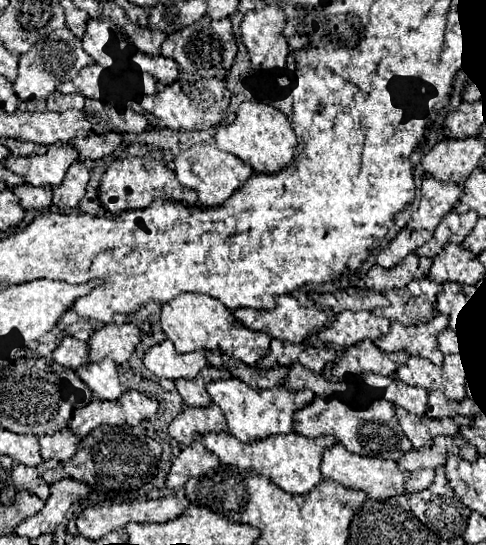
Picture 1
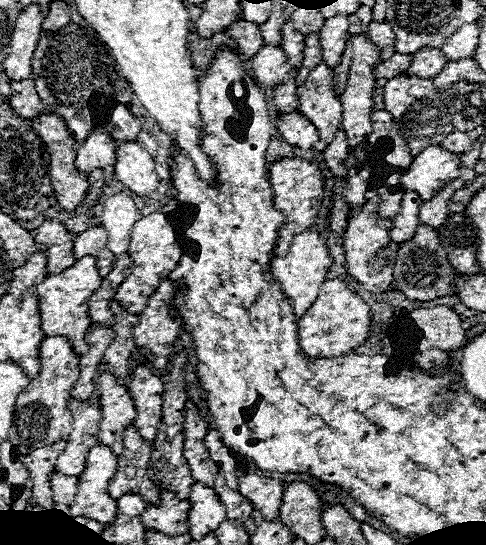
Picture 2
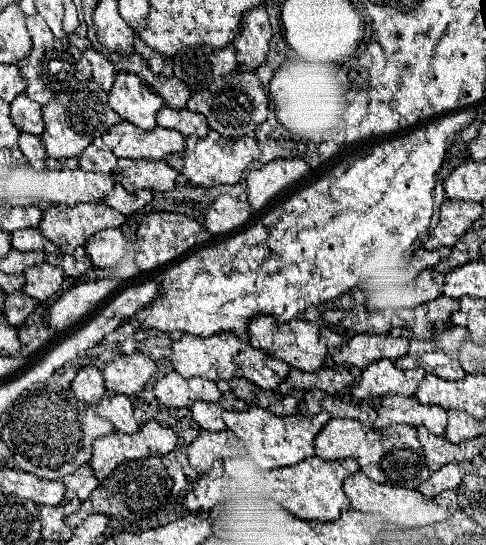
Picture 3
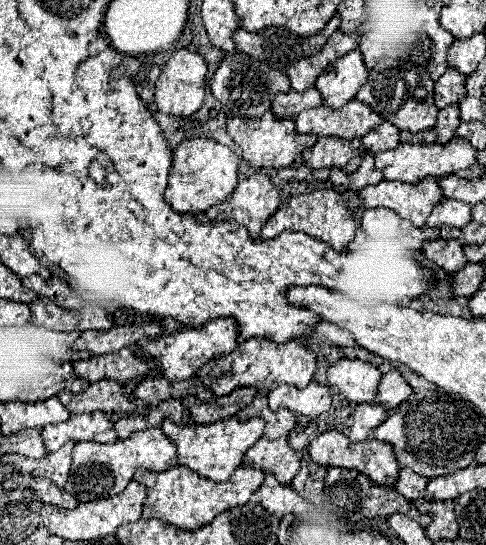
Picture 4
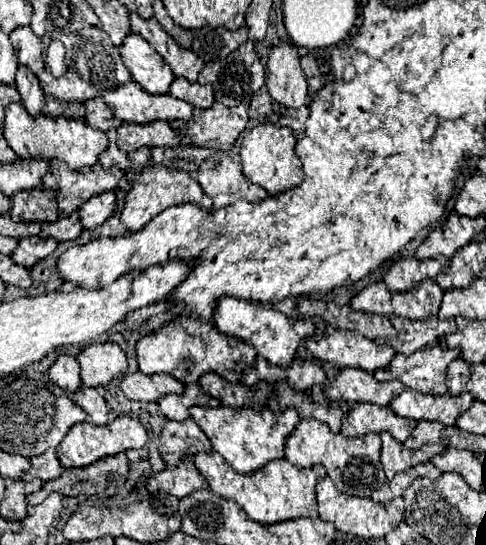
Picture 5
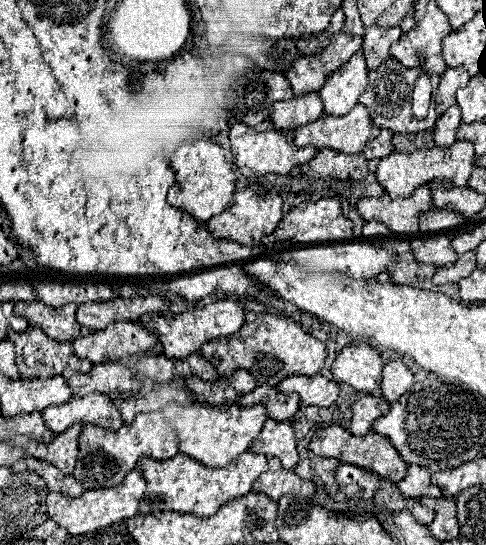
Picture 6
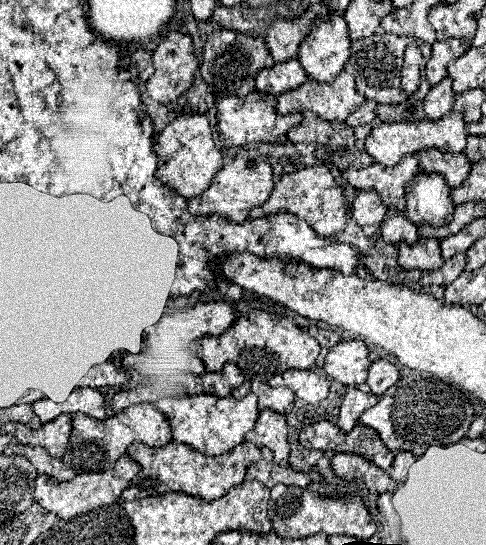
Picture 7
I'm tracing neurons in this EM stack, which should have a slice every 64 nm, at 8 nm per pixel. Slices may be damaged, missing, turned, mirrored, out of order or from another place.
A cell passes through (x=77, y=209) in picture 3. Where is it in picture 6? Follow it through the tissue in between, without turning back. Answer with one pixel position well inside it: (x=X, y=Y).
(x=401, y=216)

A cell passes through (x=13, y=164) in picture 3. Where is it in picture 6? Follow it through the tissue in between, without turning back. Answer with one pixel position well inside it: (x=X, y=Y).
(x=477, y=134)

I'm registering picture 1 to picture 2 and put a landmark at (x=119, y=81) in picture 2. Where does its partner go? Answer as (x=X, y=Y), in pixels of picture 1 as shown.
(x=31, y=353)

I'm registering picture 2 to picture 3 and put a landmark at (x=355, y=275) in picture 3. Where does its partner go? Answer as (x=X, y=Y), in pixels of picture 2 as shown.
(x=218, y=389)

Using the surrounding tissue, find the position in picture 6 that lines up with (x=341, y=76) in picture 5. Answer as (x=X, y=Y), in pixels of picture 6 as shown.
(x=121, y=94)

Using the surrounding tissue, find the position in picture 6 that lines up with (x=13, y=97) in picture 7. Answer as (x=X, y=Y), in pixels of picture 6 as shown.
(x=29, y=133)

